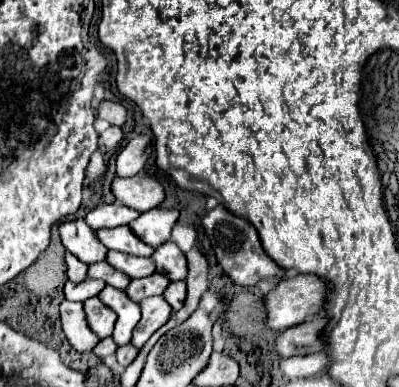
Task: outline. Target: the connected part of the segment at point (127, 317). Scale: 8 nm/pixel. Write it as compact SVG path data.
M106 286L100 296L98 296L108 308L112 308L116 314L118 314L118 320L116 320L116 328L114 328L114 342L118 346L124 346L124 344L130 344L130 338L132 338L132 330L136 328L138 320L140 320L140 306L136 302L132 302L126 292L122 290L116 290L112 286Z

